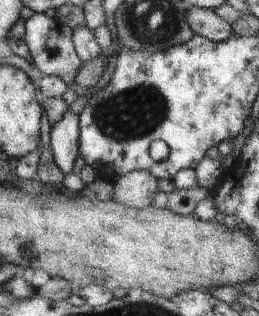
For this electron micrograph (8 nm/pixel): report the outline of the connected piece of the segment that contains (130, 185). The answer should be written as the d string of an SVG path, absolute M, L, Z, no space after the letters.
M142 170L127 172L118 176L117 180L111 184L111 200L124 208L146 208L153 204L152 196L157 192L158 181Z

